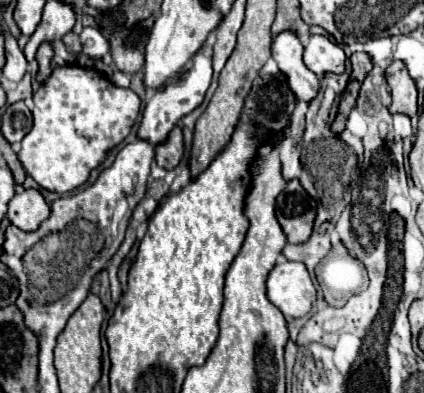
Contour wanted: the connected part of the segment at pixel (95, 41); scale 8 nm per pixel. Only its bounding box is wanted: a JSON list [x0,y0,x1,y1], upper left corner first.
[80,28,110,60]

